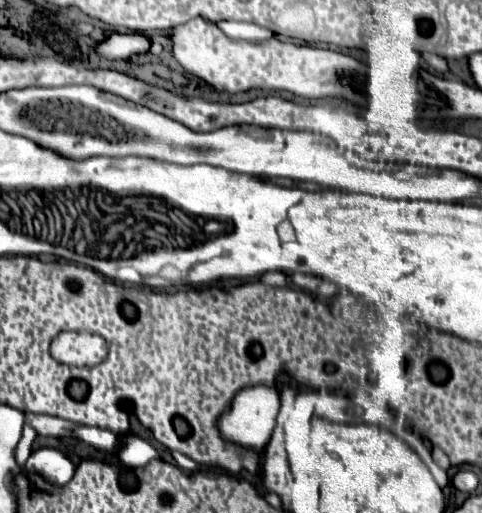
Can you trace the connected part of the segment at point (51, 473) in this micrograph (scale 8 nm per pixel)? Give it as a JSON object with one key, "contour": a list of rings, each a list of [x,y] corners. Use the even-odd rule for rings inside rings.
{"contour":[[[41,448],[29,456],[25,470],[35,470],[39,476],[55,486],[65,486],[73,478],[75,466],[65,454],[53,448]]]}

